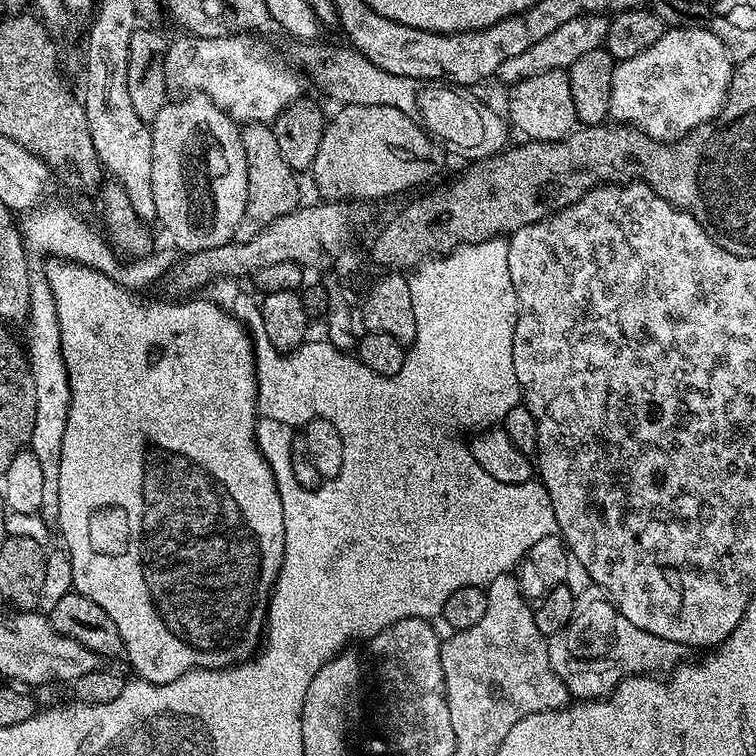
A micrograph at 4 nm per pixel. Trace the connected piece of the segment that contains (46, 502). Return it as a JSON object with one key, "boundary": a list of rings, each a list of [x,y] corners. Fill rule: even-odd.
{"boundary":[[[47,283],[31,285],[32,297],[29,298],[29,310],[26,319],[28,326],[28,344],[26,340],[26,359],[34,374],[34,394],[38,397],[38,406],[34,414],[34,430],[30,450],[38,458],[42,470],[42,506],[38,519],[46,527],[55,529],[60,523],[58,518],[58,466],[62,462],[62,434],[66,434],[66,418],[72,401],[72,391],[68,381],[66,362],[62,358],[60,345],[60,327],[58,314],[54,306],[52,291]]]}

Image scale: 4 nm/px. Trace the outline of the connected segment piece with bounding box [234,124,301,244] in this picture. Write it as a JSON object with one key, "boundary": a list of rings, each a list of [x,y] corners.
{"boundary":[[[246,124],[240,128],[240,137],[242,138],[242,150],[246,150],[246,182],[248,183],[248,205],[242,214],[242,222],[238,222],[238,230],[236,231],[235,243],[250,242],[250,238],[254,238],[254,234],[258,234],[262,230],[266,230],[266,226],[270,226],[272,222],[278,218],[282,218],[286,214],[297,211],[300,200],[300,184],[297,173],[286,164],[285,158],[278,150],[278,143],[273,129],[266,124]]]}

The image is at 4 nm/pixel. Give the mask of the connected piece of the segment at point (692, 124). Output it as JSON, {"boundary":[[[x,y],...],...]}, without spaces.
{"boundary":[[[707,27],[668,28],[650,50],[642,50],[642,54],[634,54],[634,58],[617,63],[614,82],[610,85],[609,117],[637,128],[655,140],[681,140],[690,130],[719,116],[728,97],[733,71],[734,61],[728,47]]]}

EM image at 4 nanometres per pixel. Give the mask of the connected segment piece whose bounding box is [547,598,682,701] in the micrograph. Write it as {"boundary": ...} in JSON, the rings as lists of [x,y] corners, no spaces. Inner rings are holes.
{"boundary":[[[599,599],[590,601],[585,608],[584,605],[577,607],[570,622],[566,622],[566,626],[562,626],[562,630],[558,630],[558,634],[547,637],[550,666],[554,670],[554,674],[558,674],[558,678],[562,678],[562,682],[573,697],[579,698],[581,701],[607,698],[620,685],[621,680],[625,680],[628,676],[661,674],[660,672],[664,671],[667,673],[681,663],[681,645],[670,642],[666,638],[658,638],[658,634],[650,634],[646,630],[634,626],[634,622],[630,622],[630,618],[626,618],[620,613],[611,600]]]}

